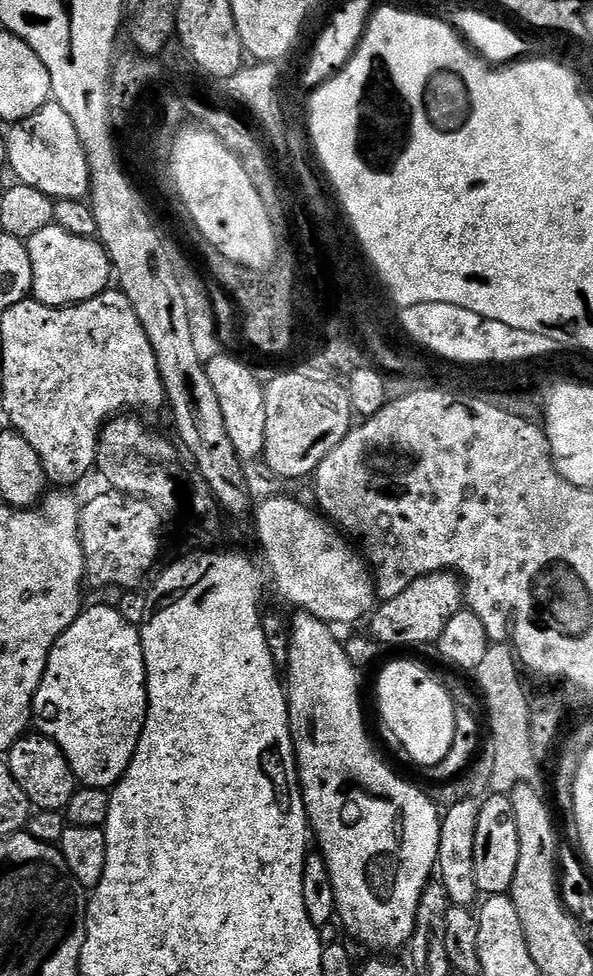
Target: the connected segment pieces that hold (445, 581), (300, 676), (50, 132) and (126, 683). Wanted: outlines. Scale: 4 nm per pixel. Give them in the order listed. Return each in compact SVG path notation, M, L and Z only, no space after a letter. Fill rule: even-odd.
M451 571L432 572L418 578L402 594L383 601L371 613L372 632L381 645L430 644L435 645L447 624L465 607L465 585L459 575Z
M301 611L300 616L292 620L292 641L288 644L288 676L286 672L286 691L288 693L288 713L292 723L292 738L296 742L296 767L300 769L300 789L304 795L304 809L308 811L308 823L311 835L320 843L319 855L323 856L336 895L336 910L338 920L348 927L352 936L357 936L368 948L373 948L376 954L392 954L404 943L411 941L418 931L420 919L420 906L424 903L424 894L428 891L428 885L433 879L438 868L440 858L440 824L442 812L437 803L427 791L415 788L408 780L403 780L382 757L376 753L372 745L372 736L368 733L368 724L364 721L364 708L360 705L360 676L357 665L350 655L349 649L340 645L338 637L332 633L333 625L325 620L312 616L307 611Z
M49 102L42 106L36 113L13 127L8 141L8 167L11 175L26 186L34 186L42 190L42 194L51 196L53 200L84 200L92 191L92 170L88 165L88 155L84 143L78 138L78 130L71 120L70 114L61 104Z
M100 604L97 608L81 611L77 618L65 632L58 638L58 642L52 647L52 653L48 659L46 674L36 691L36 697L32 703L34 713L34 728L39 735L48 736L55 742L60 749L64 751L64 756L68 760L72 773L75 774L77 781L85 788L103 788L111 790L116 787L125 770L130 766L130 762L136 753L136 747L140 741L140 735L144 732L144 720L148 717L148 667L144 661L144 646L140 641L140 628L132 624L120 613L119 607L112 606L107 608L106 605Z

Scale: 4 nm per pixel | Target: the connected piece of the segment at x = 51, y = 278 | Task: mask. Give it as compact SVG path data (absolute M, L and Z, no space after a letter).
M53 222L46 230L38 230L26 243L34 266L32 296L40 303L51 308L66 308L109 291L111 284L108 283L114 280L114 265L99 239L70 234Z

